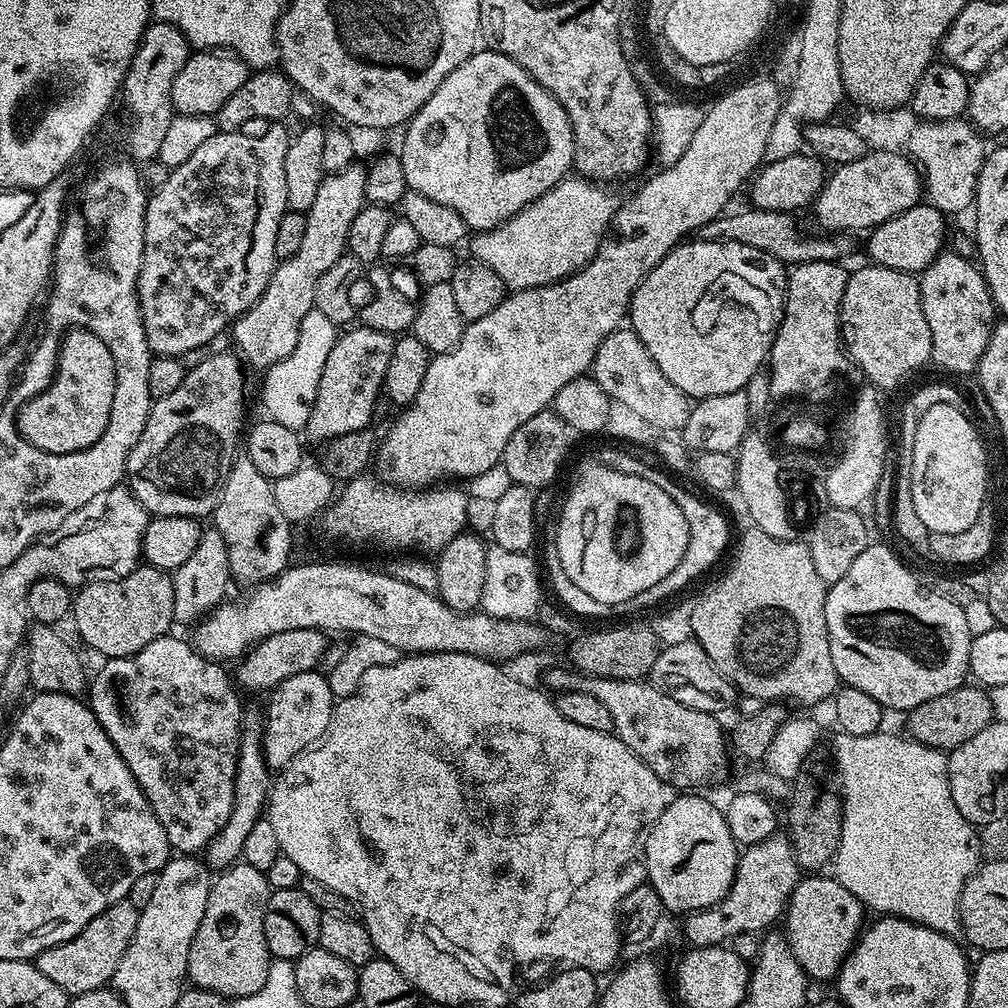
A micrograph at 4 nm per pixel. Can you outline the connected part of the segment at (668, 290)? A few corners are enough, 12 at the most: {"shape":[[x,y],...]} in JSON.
{"shape":[[677,244],[630,327],[685,396],[739,392],[772,351],[785,265]]}

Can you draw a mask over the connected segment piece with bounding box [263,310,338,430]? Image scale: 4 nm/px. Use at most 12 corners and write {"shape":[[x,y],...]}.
{"shape":[[313,310],[263,373],[267,419],[307,429],[337,324]]}

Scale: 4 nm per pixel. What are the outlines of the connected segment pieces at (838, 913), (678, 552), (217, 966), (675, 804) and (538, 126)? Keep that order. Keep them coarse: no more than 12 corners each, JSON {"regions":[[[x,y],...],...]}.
{"regions":[[[831,875],[800,880],[782,931],[805,977],[835,981],[866,909]],[[603,462],[554,551],[578,590],[627,604],[682,562],[686,514]],[[265,873],[212,880],[188,955],[195,987],[235,998],[266,983]],[[669,799],[644,843],[669,913],[725,900],[741,853],[723,811]],[[477,50],[413,114],[409,189],[491,232],[569,175],[564,107]]]}

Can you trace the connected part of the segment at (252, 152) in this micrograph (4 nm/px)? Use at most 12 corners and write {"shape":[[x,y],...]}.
{"shape":[[222,132],[144,211],[136,296],[184,358],[266,290],[290,132]]}

